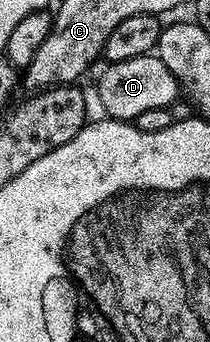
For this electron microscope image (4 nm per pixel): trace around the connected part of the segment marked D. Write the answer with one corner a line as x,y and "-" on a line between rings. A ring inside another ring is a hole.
156,54
137,55
129,60
109,63
97,83
97,95
108,118
118,121
135,121
151,109
172,108
179,95
177,79

